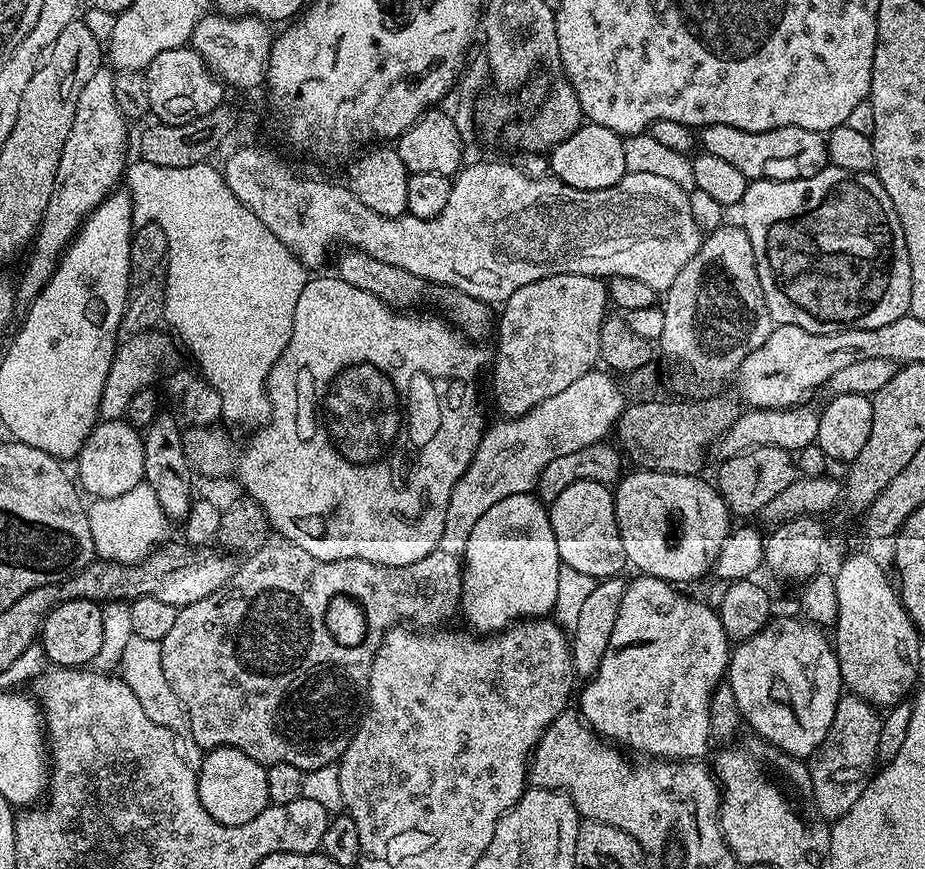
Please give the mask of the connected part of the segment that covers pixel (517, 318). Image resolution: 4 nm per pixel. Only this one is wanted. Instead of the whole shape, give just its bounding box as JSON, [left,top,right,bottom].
[490,274,610,417]

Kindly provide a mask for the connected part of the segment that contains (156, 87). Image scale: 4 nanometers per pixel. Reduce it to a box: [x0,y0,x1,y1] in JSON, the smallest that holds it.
[143,48,226,124]

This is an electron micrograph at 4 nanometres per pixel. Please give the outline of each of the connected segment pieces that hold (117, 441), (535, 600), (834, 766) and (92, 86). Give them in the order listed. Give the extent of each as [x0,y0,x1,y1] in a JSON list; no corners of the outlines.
[[75,418,145,500],[460,492,561,634],[810,695,882,820],[18,66,129,298]]

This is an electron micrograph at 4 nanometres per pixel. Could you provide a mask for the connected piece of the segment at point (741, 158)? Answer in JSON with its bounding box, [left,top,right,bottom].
[698,124,828,182]

